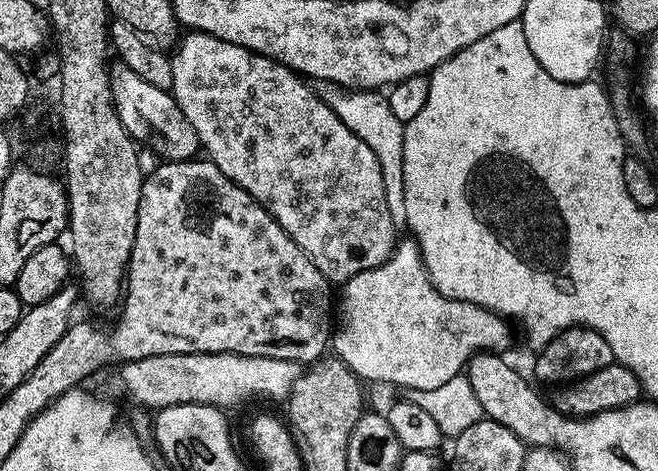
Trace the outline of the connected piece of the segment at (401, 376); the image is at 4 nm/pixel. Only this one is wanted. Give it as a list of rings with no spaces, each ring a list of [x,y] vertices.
[[[411,238],[401,239],[382,266],[350,278],[342,291],[344,297],[338,300],[338,323],[330,340],[330,348],[361,381],[373,380],[376,384],[412,388],[413,393],[435,390],[450,382],[450,378],[461,375],[472,356],[499,349],[501,319],[482,306],[446,298],[441,294],[428,277],[420,248]]]

